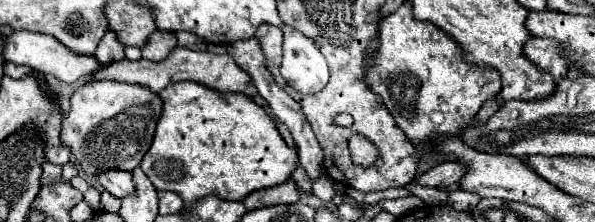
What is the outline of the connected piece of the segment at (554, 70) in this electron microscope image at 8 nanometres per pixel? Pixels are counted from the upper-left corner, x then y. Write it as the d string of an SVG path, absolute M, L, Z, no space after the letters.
M529 38L523 46L523 54L537 68L551 74L553 80L561 80L567 76L569 62L561 56L561 46L557 46L557 42L549 38Z

